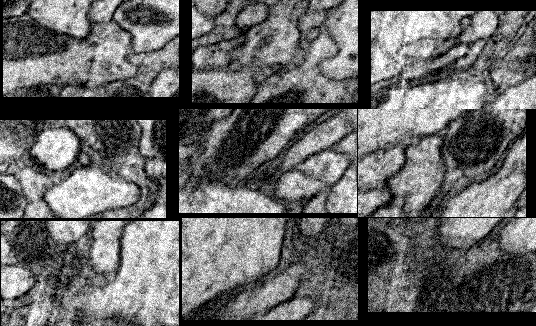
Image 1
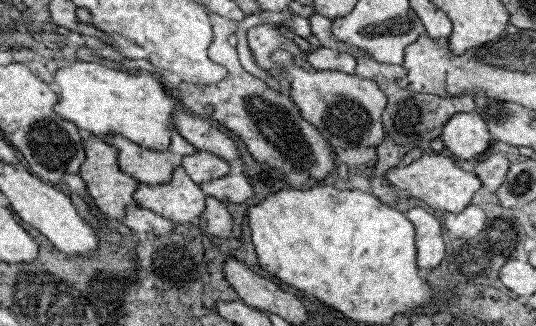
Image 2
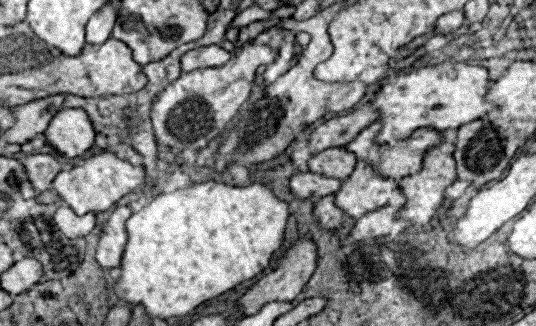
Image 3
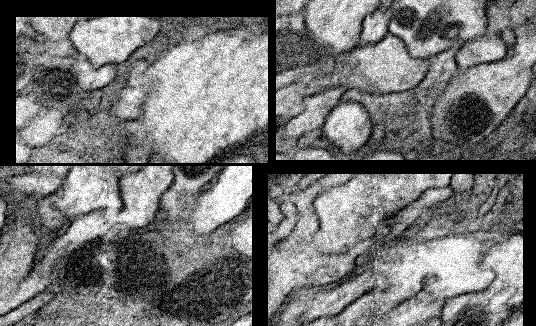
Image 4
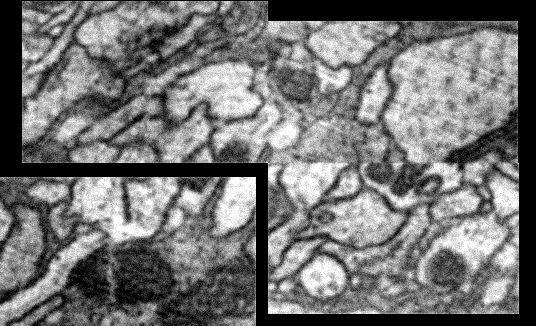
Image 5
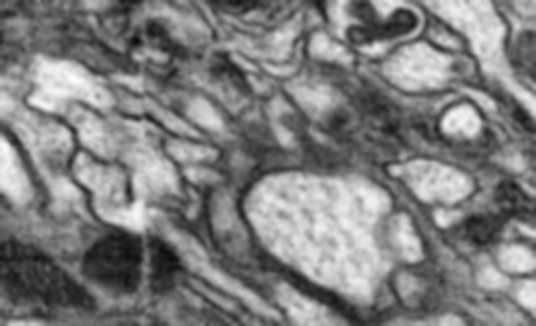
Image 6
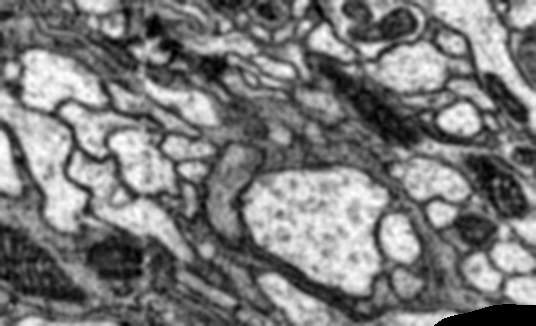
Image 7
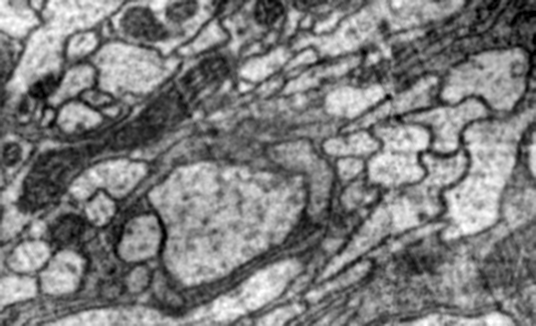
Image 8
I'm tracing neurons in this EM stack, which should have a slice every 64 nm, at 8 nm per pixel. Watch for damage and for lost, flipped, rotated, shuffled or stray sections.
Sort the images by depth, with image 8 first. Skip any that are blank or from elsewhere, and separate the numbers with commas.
8, 7, 6, 5, 4, 3, 2, 1

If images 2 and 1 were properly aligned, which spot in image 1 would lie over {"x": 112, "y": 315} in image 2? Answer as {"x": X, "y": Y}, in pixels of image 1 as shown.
{"x": 434, "y": 301}

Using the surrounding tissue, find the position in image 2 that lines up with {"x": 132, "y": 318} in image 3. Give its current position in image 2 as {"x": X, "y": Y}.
{"x": 403, "y": 318}

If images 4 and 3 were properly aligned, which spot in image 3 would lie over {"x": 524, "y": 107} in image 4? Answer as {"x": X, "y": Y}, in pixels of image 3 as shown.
{"x": 248, "y": 111}

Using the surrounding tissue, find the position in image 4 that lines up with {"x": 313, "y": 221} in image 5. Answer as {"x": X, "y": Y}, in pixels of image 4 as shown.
{"x": 338, "y": 67}

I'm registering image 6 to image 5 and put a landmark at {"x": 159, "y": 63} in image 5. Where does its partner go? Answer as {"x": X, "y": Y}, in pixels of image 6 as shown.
{"x": 130, "y": 63}

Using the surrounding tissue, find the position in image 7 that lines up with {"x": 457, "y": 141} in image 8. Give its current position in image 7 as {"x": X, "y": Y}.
{"x": 78, "y": 141}

